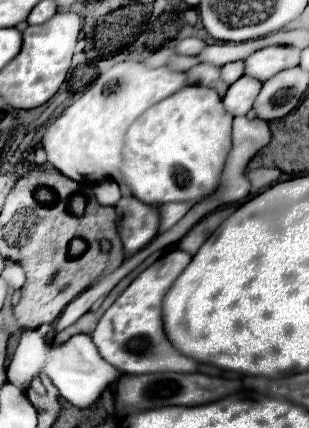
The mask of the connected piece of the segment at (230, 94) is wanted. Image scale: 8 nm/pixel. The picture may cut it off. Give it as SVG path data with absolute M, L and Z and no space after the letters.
M241 76L235 84L231 84L231 88L227 90L227 94L223 98L225 110L233 116L249 114L261 86L263 86L263 82L259 82L251 76Z

